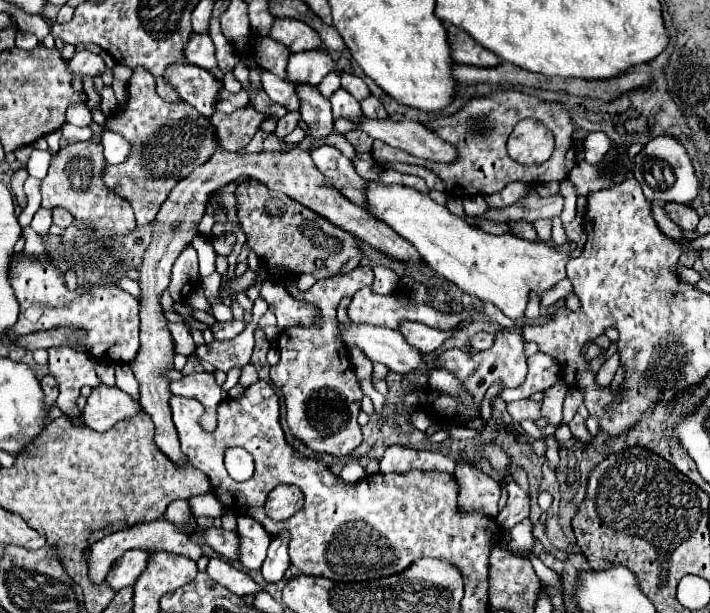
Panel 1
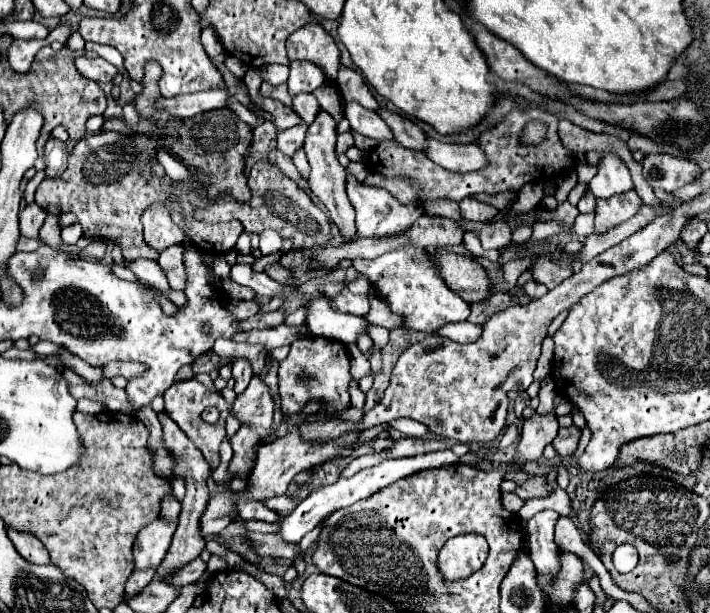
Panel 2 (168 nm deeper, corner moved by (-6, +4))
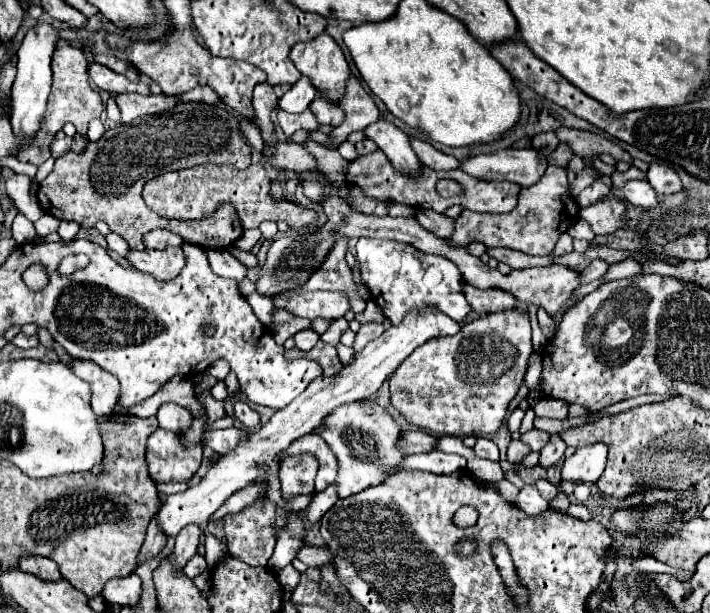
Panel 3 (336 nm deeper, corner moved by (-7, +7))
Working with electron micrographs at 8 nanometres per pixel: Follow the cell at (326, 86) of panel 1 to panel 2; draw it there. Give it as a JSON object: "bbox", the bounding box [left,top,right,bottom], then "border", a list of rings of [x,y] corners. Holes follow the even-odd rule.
{"bbox":[314,81,344,121],"border":[[[326,81],[322,87],[318,87],[314,91],[314,97],[318,99],[320,107],[330,113],[334,117],[334,121],[342,121],[344,119],[344,107],[342,107],[342,99],[338,95],[338,89],[334,83]]]}

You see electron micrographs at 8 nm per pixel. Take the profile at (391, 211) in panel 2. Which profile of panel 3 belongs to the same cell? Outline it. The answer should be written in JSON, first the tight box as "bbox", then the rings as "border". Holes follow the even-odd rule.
{"bbox":[357,238,471,326],"border":[[[361,238],[357,242],[357,260],[361,268],[361,282],[369,288],[371,298],[391,320],[393,326],[401,324],[411,310],[441,310],[457,322],[469,314],[471,306],[461,292],[461,272],[445,256],[427,254],[411,244],[397,240],[373,240]]]}

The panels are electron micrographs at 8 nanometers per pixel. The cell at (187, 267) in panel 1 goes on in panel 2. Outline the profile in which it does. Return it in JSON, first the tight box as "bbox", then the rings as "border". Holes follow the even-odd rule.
{"bbox":[160,245,186,291],"border":[[[172,245],[160,253],[160,267],[164,269],[168,283],[174,291],[182,291],[186,285],[186,271],[184,271],[184,263],[182,263],[182,253],[184,253],[182,245]]]}

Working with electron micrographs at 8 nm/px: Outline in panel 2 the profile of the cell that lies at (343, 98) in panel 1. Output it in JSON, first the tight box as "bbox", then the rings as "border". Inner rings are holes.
{"bbox":[344,101,394,141],"border":[[[350,101],[344,105],[344,117],[350,121],[350,129],[362,133],[364,137],[370,137],[376,141],[392,141],[394,139],[390,127],[382,121],[382,117],[374,111],[360,107],[356,101]]]}

